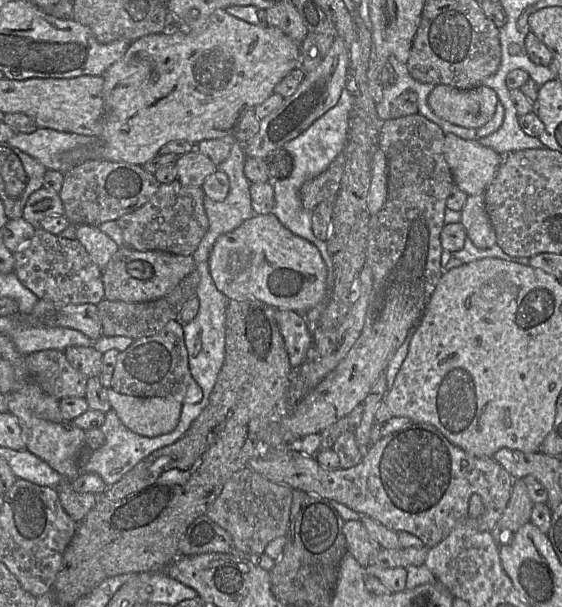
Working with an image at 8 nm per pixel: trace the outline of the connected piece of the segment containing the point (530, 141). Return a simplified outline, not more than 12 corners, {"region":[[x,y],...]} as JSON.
{"region":[[492,76],[482,86],[492,88],[504,107],[504,121],[478,142],[500,155],[545,148],[539,137],[526,134],[504,84]]}

